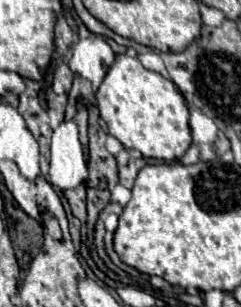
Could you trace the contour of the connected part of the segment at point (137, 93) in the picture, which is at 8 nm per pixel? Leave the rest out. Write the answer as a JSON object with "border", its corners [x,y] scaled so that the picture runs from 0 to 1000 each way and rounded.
{"border":[[[481,182],[448,221],[432,267],[407,287],[407,358],[440,397],[448,430],[481,443],[523,482],[573,489],[598,515],[747,521],[797,469],[780,410],[780,345],[730,274],[656,235],[589,215],[564,182]]]}

